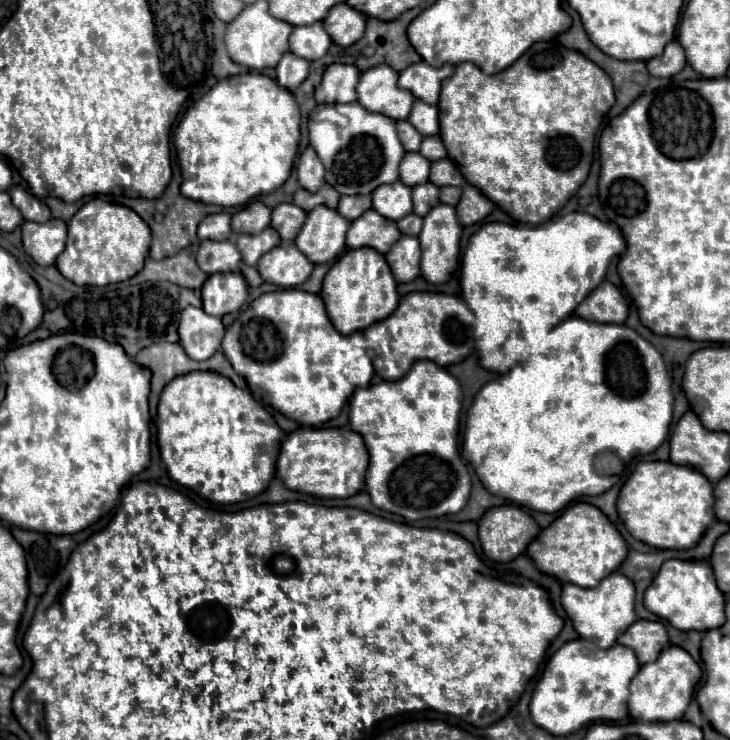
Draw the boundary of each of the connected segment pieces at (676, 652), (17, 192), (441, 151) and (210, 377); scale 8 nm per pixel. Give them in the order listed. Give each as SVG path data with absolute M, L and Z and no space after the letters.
M668 646L666 650L662 650L656 662L642 666L638 674L632 678L630 696L628 696L630 716L640 722L670 722L682 718L700 678L702 670L692 660L692 656L680 646Z
M12 186L8 192L10 192L10 196L12 196L14 206L18 206L18 210L22 210L24 220L48 222L48 220L52 218L50 208L48 208L42 200L38 200L32 192L28 192L26 188L22 188L22 186Z
M426 136L426 138L422 140L420 154L422 154L424 158L428 158L430 162L446 158L446 148L444 148L444 144L442 144L440 136Z
M190 372L168 382L158 402L156 428L160 456L170 478L214 504L244 502L266 490L274 478L274 462L284 436L280 428L276 434L274 418L252 398L250 392L240 390L230 378L216 372Z

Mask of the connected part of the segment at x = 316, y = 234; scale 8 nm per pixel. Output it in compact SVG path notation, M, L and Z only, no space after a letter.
M318 206L308 212L308 218L296 236L294 244L310 262L326 264L336 260L344 252L344 238L350 222L342 218L336 210Z

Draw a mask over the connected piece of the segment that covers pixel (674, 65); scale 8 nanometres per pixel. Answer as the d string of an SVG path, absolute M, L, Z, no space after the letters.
M672 40L672 42L666 46L666 50L664 50L662 56L656 56L656 58L652 58L652 60L646 62L648 72L650 72L652 76L656 76L656 78L674 76L674 74L682 72L684 66L686 66L686 56L684 56L682 46L680 46L676 40Z

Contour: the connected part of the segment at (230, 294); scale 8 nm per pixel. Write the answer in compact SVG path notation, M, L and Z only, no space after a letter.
M240 272L212 274L202 286L204 312L224 316L242 308L248 298L248 284Z

